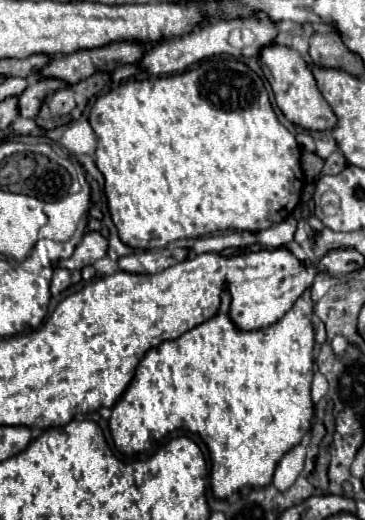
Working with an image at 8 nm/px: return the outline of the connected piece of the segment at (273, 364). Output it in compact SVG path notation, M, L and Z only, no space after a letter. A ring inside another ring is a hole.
M224 290L214 318L194 326L176 340L150 348L144 354L132 382L112 408L110 432L116 448L126 456L152 456L156 444L164 436L182 428L192 434L200 434L208 446L212 460L210 486L216 498L230 498L246 486L268 486L280 458L300 444L302 436L310 430L310 418L314 412L310 398L314 374L312 310L314 302L310 298L310 290L304 290L292 310L288 310L276 324L260 330L240 330L230 320L230 294Z

